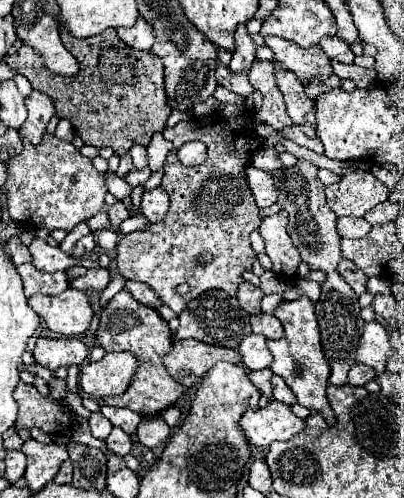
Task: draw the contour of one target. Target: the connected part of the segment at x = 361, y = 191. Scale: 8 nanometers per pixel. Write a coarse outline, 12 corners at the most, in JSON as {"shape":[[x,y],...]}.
{"shape":[[352,172],[326,188],[336,216],[364,216],[388,186],[372,172]]}

